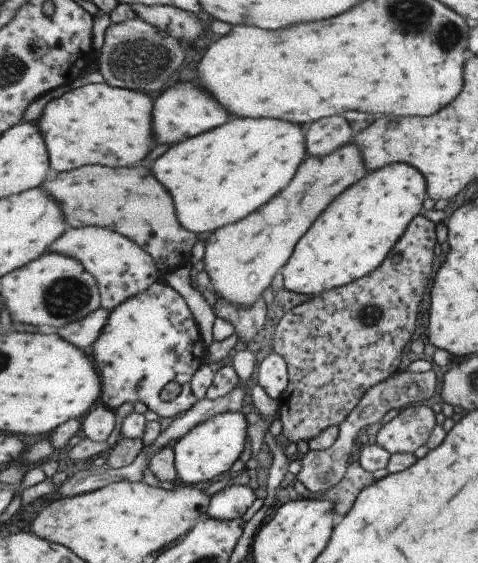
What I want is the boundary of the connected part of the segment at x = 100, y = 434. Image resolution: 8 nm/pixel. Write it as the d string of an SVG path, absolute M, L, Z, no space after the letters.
M101 403L94 406L81 422L85 436L99 443L106 442L118 424L115 411Z

